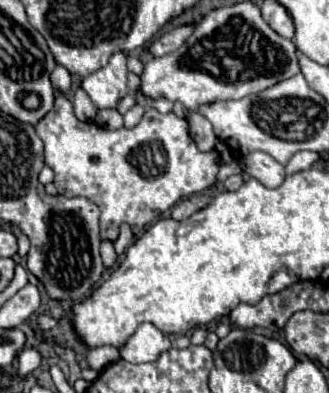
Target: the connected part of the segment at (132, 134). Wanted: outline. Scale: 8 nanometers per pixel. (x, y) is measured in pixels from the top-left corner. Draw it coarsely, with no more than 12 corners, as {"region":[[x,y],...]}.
{"region":[[56,104],[36,124],[62,196],[100,208],[100,238],[140,234],[218,182],[186,120],[134,128]]}

